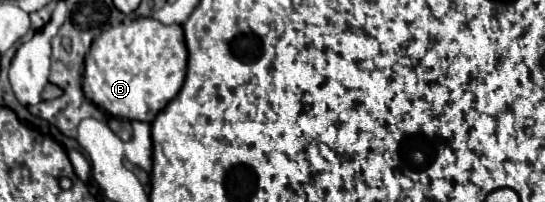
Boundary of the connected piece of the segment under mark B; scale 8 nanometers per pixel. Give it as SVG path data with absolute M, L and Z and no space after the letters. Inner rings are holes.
M152 17L120 23L100 33L86 55L84 95L114 117L152 123L180 91L186 77L188 49L182 25L164 25Z

